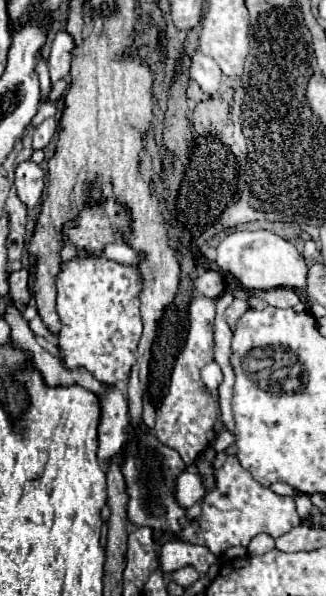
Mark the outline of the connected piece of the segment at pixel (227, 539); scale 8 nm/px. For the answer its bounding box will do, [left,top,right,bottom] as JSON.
[181,457,301,555]

